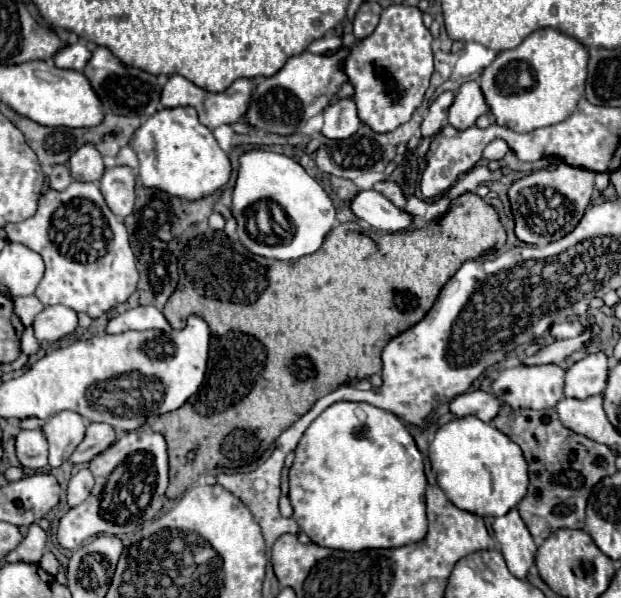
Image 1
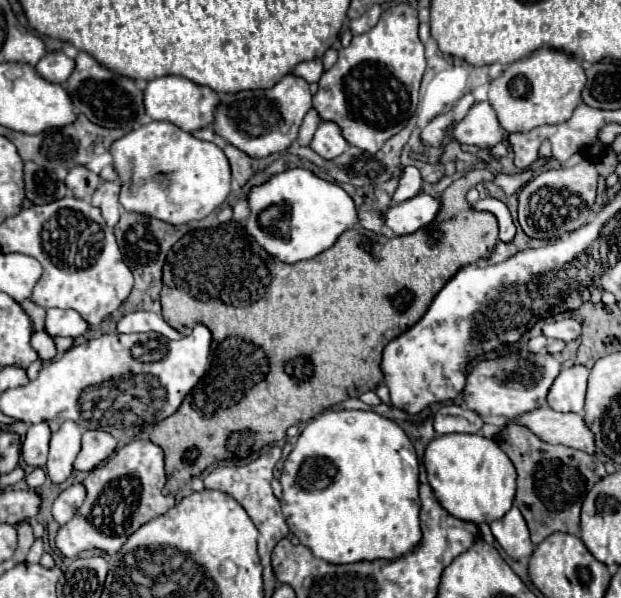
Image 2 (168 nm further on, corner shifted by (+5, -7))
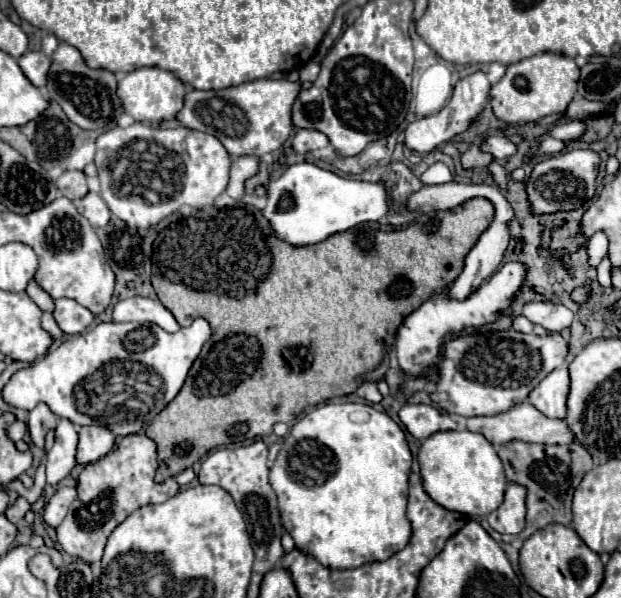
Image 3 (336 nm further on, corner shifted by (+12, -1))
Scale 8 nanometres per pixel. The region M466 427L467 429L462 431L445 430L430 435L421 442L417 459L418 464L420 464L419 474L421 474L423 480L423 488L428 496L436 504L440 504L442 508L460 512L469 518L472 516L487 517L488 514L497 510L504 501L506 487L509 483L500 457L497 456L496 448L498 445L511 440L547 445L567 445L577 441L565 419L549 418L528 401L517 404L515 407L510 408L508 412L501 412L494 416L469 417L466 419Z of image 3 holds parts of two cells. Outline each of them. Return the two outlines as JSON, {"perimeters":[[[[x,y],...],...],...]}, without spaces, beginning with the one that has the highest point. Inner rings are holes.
{"perimeters":[[[[528,401],[517,404],[508,412],[501,412],[494,416],[469,417],[466,419],[466,427],[470,432],[482,434],[496,448],[511,440],[547,445],[567,445],[577,441],[565,419],[549,418]]],[[[468,429],[462,431],[445,430],[435,432],[421,443],[417,454],[418,464],[420,464],[419,474],[423,480],[425,492],[436,504],[440,504],[442,508],[460,512],[469,518],[472,516],[487,517],[488,514],[499,508],[504,501],[506,487],[509,483],[500,457],[497,456],[496,447],[482,434],[470,432]]]]}

